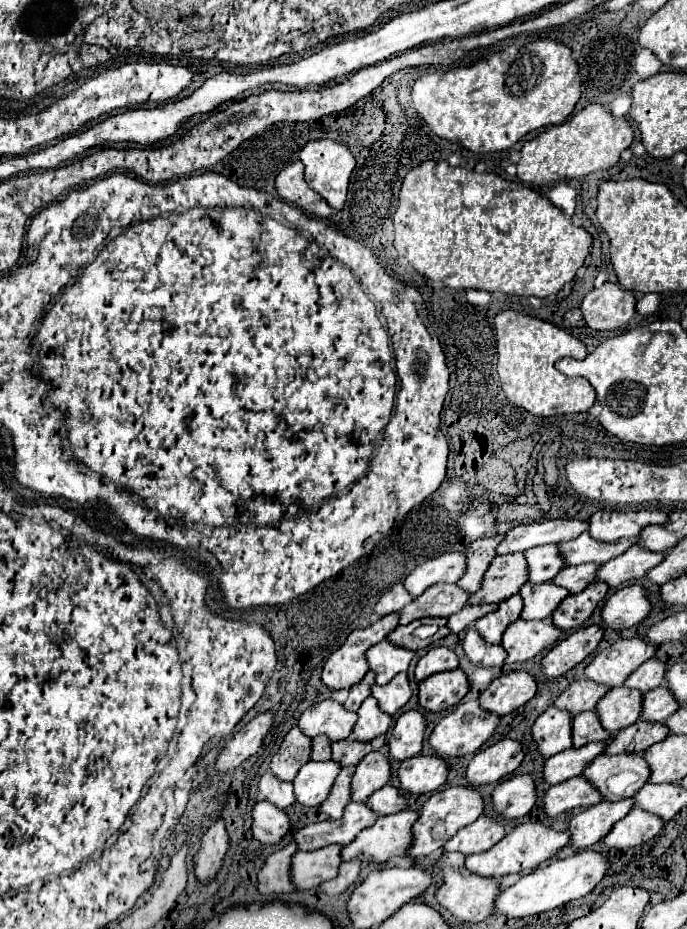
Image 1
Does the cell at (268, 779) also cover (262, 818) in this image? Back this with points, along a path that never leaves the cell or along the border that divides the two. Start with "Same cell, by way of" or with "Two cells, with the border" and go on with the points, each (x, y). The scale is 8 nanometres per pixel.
Two cells, with the border (260, 799), (267, 800), (270, 804), (275, 805), (275, 807), (278, 807), (282, 810), (286, 810)

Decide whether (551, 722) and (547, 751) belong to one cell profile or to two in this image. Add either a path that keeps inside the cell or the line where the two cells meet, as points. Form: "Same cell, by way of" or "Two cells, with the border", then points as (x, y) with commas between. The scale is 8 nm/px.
Same cell, by way of (553, 737)

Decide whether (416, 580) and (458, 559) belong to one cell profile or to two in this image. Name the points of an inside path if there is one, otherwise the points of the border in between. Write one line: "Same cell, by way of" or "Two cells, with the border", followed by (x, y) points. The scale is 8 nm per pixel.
Same cell, by way of (422, 579), (443, 566)

